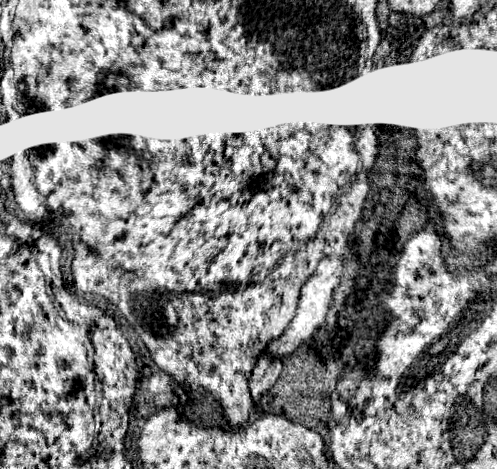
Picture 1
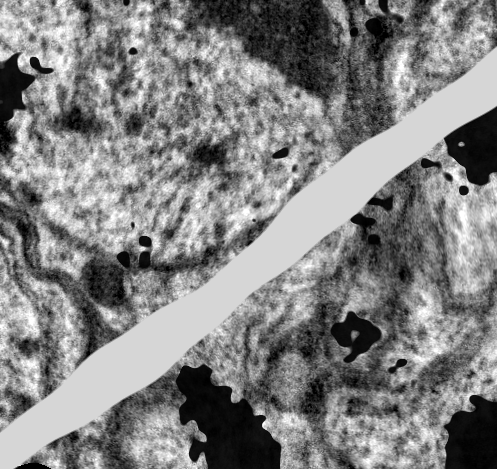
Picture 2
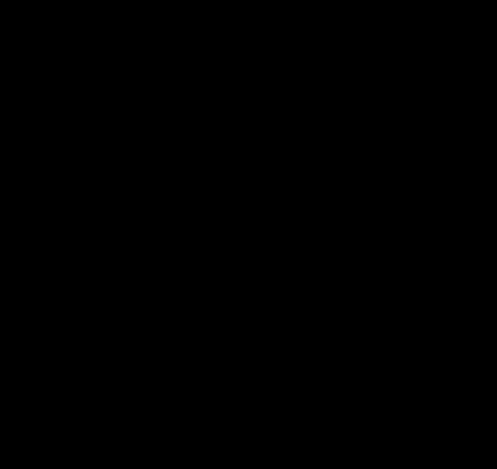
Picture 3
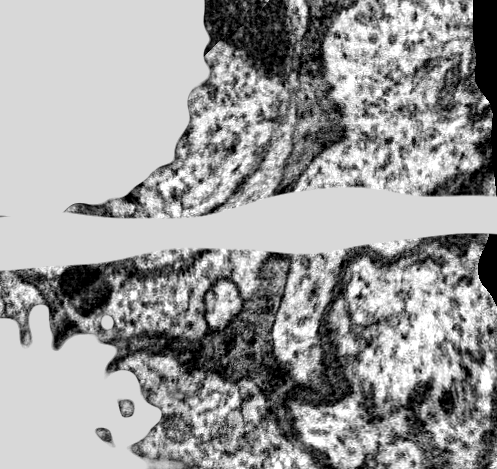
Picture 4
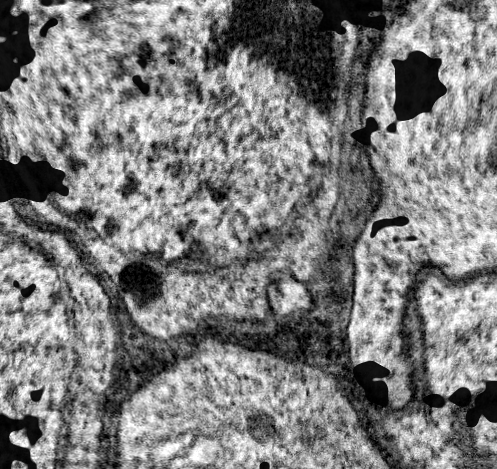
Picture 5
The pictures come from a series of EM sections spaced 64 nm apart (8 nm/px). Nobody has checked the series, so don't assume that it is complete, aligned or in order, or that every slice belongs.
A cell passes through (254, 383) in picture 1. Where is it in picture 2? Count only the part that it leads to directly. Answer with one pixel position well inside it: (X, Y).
(258, 362)

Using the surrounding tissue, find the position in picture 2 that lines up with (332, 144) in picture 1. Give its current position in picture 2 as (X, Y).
(304, 111)

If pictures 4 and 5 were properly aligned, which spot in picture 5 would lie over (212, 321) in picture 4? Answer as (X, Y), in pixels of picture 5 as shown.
(281, 318)

